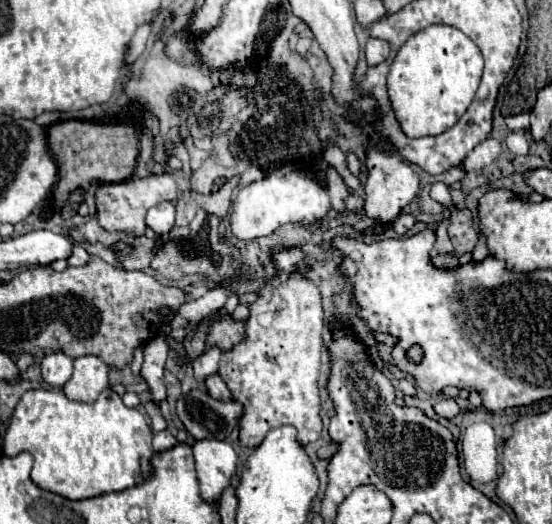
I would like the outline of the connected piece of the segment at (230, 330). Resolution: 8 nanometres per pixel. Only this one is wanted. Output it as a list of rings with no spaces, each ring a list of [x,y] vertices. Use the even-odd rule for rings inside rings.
[[[222,317],[210,325],[210,333],[206,345],[218,345],[222,351],[236,345],[242,339],[244,321],[232,321],[230,317]]]

